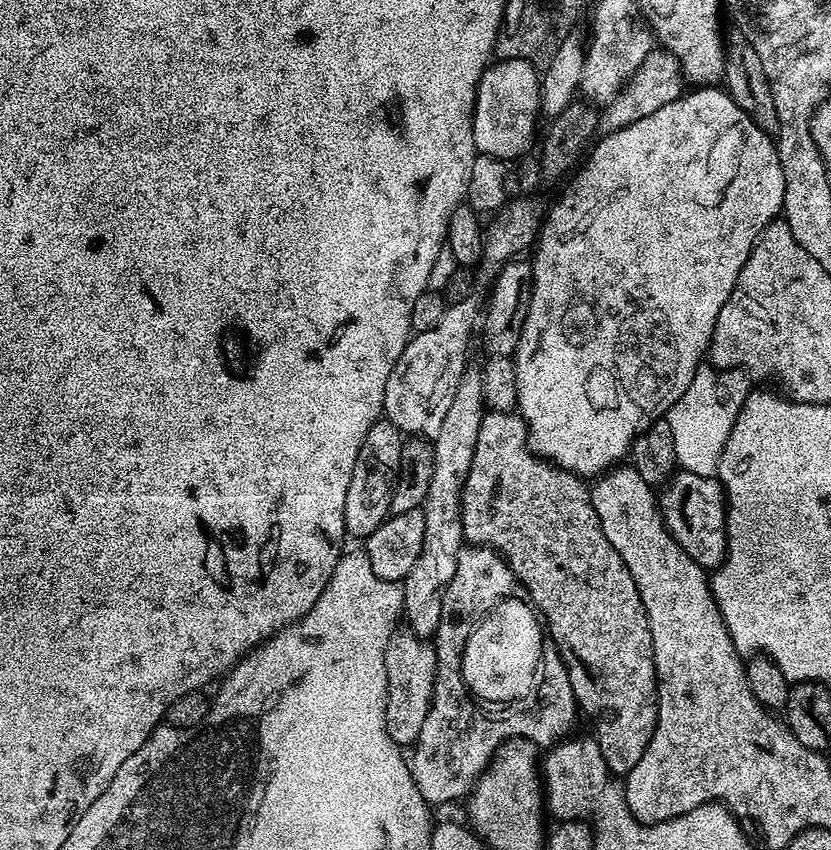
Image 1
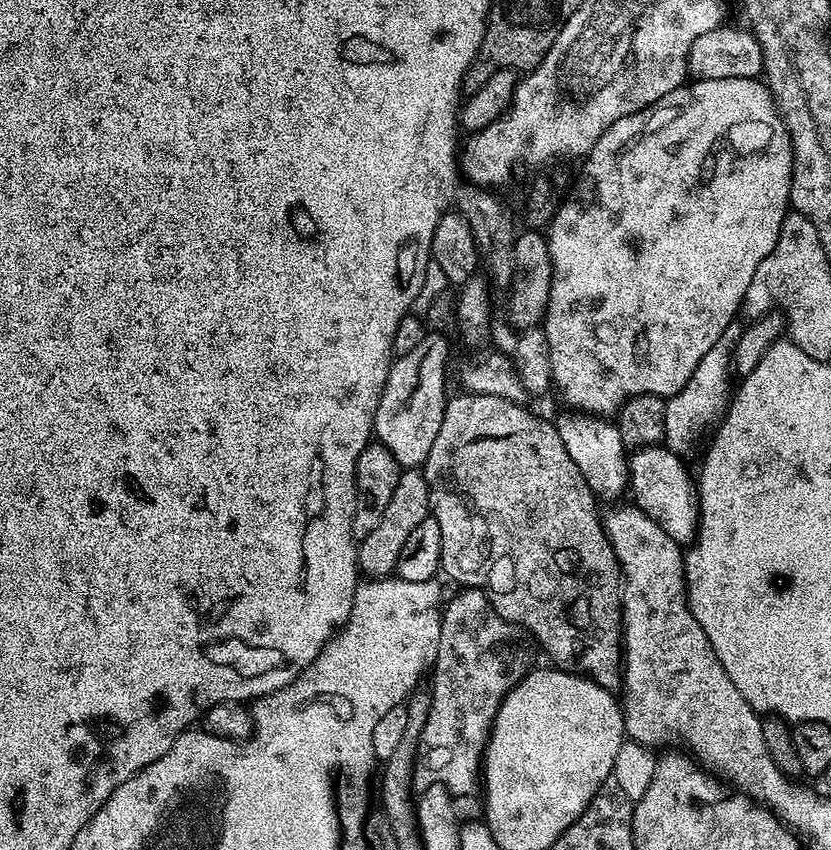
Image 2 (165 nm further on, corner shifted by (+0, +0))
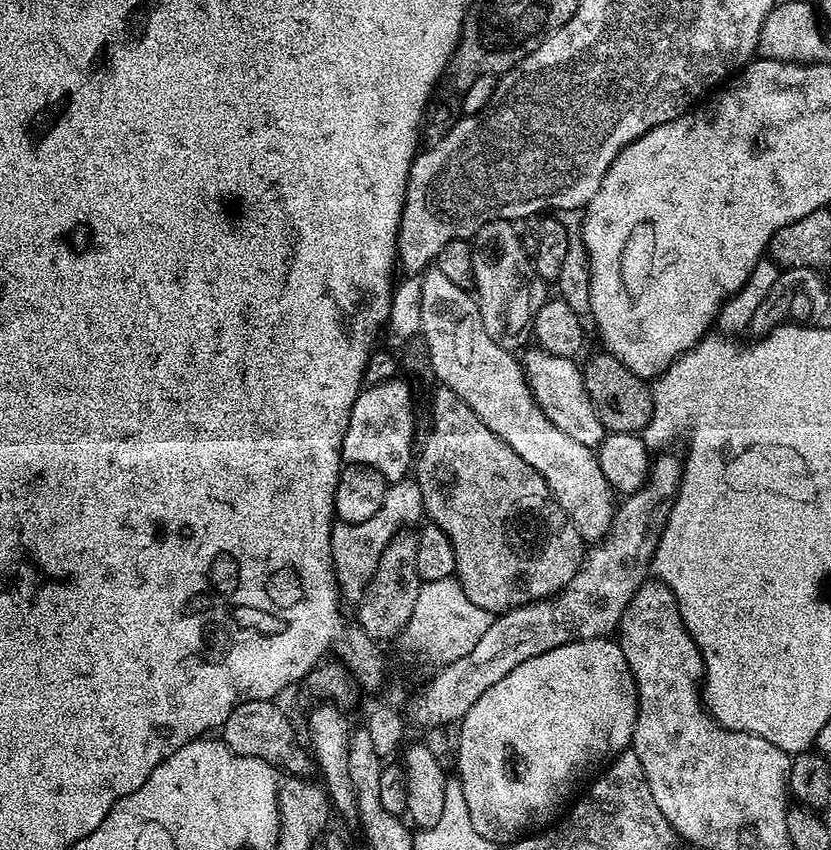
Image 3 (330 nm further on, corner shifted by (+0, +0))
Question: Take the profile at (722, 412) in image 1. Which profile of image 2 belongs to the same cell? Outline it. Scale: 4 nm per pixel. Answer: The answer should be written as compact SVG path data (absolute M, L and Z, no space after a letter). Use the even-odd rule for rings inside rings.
M736 322L727 327L723 331L722 337L714 342L710 350L706 352L705 357L702 358L701 362L698 362L694 374L691 375L685 387L665 401L664 433L669 441L673 441L670 442L674 445L677 453L684 453L683 451L703 426L725 409L730 396L728 380L730 378L729 373L732 372L732 349L735 347L742 329L743 327Z

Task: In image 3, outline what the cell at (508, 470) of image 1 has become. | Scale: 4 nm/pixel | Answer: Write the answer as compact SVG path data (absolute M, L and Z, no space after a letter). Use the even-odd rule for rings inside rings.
M443 386L437 387L437 389L437 392L432 396L432 429L429 430L424 445L421 448L419 445L418 455L414 460L414 479L422 494L427 519L431 523L437 524L446 534L446 538L450 538L450 546L454 546L455 579L459 580L466 598L470 598L470 602L474 602L474 606L482 606L482 610L486 610L489 614L506 613L512 608L522 607L525 604L532 604L555 596L563 591L570 580L574 578L574 574L580 571L586 555L585 540L578 534L578 530L570 522L570 518L564 513L562 506L558 506L558 502L552 497L552 492L546 486L543 478L529 464L522 462L522 458L518 458L518 454L514 454L514 450L510 450L508 446L503 444L473 414L470 406L466 406L466 402L462 402L462 398L458 398L458 394L454 394L454 390Z

